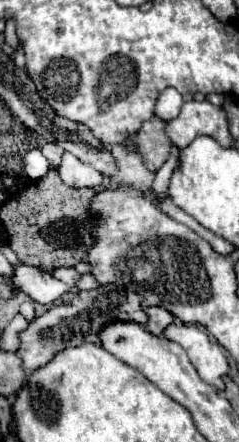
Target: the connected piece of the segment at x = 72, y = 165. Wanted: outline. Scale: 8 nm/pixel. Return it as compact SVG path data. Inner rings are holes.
M65 153L59 165L59 175L69 187L99 187L103 183L103 175L87 163L81 163L73 153Z

